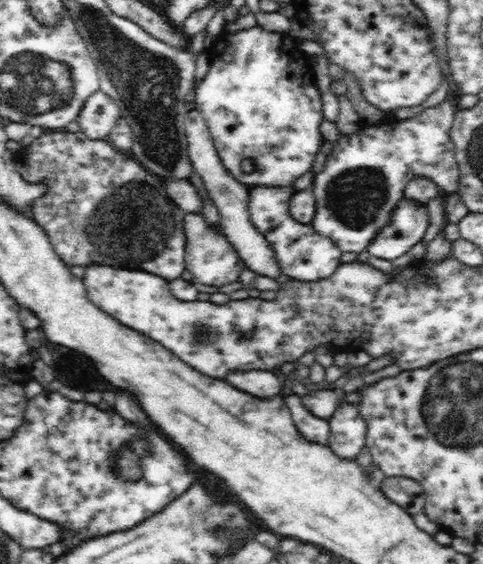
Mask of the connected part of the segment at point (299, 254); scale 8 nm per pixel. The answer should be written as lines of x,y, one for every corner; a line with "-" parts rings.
293,185
274,188
271,186
252,186
249,189
248,208
250,220
270,243
276,253
281,274
303,282
314,282
332,276
341,265
342,252
333,240
318,234
312,225
302,224
290,214
290,198
295,193

